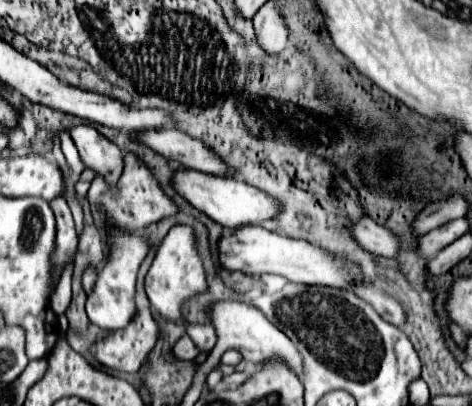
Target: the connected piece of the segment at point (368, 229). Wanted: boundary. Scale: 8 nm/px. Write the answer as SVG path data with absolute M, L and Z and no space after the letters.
M369 216L361 218L361 222L357 222L357 226L349 230L349 234L357 238L357 246L365 246L365 250L369 250L371 254L379 254L385 258L395 258L397 254L399 240L389 230L373 222Z

